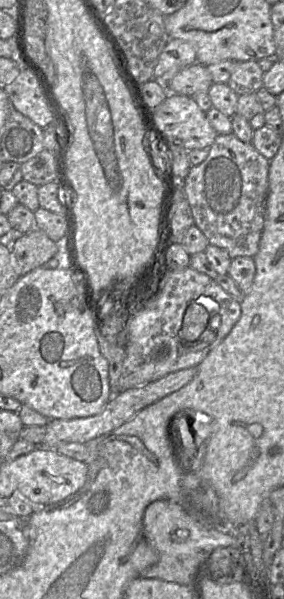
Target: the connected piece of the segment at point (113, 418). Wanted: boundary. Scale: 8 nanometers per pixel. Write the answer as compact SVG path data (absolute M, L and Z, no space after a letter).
M196 367L182 369L169 373L168 375L144 386L128 389L118 395L113 395L102 412L94 416L73 418L70 420L49 420L46 425L47 430L43 442L35 445L36 447L55 449L60 443L84 444L87 441L109 433L133 418L142 409L187 385L195 377L196 373Z

